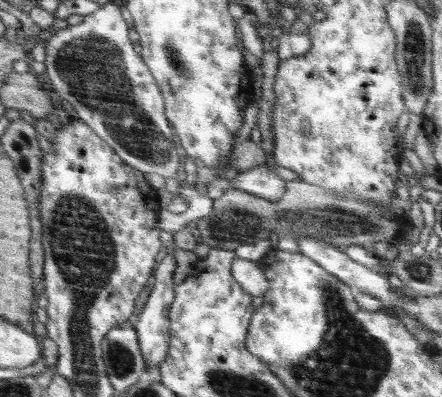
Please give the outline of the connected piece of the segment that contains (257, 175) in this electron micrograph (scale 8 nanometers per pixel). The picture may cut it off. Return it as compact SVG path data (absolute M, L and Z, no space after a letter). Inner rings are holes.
M269 162L266 165L237 173L229 181L231 189L239 190L245 193L254 194L265 198L268 202L276 202L285 189L285 180L269 168Z

